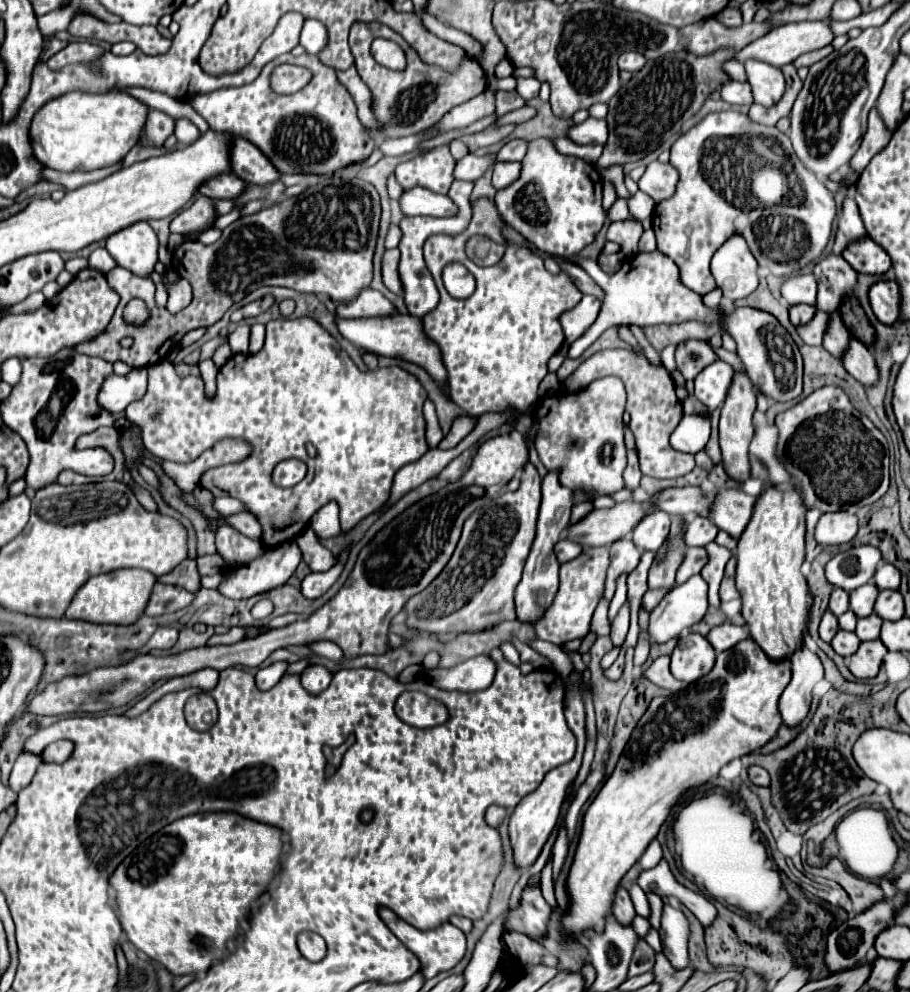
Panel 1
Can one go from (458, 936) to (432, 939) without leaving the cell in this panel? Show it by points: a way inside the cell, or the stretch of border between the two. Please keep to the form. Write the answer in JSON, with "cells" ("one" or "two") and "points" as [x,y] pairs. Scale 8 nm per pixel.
{"cells":"one","points":[[445,934]]}

